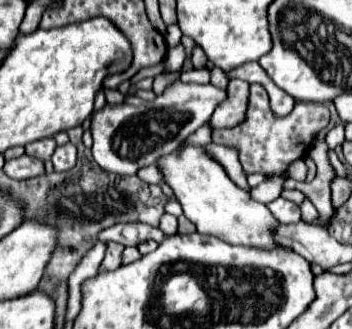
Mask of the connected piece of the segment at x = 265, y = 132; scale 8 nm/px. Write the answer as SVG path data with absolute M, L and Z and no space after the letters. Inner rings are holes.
M257 84L257 86L251 86L251 98L249 98L249 110L247 110L245 122L241 122L241 126L235 126L235 128L213 130L213 142L235 148L241 156L239 162L247 174L271 176L267 182L249 190L253 200L267 204L281 196L283 178L287 178L289 164L307 156L309 146L313 144L315 136L327 124L329 124L329 110L323 104L313 104L313 102L297 102L289 116L277 118L269 110L269 96L267 96L265 88L261 84ZM279 176L283 176L283 178L279 178Z

